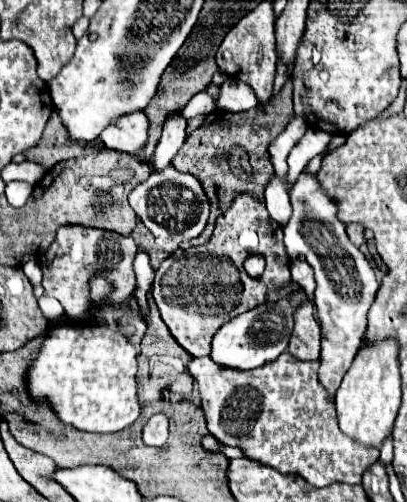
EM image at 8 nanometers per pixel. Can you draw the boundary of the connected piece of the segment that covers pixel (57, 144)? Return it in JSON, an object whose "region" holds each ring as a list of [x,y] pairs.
{"region":[[[53,109],[47,127],[43,131],[41,143],[29,149],[25,155],[29,161],[39,163],[45,171],[51,169],[59,161],[67,161],[71,157],[81,157],[93,151],[111,151],[107,145],[103,145],[101,139],[97,141],[71,141],[67,127],[61,123],[59,111]]]}

